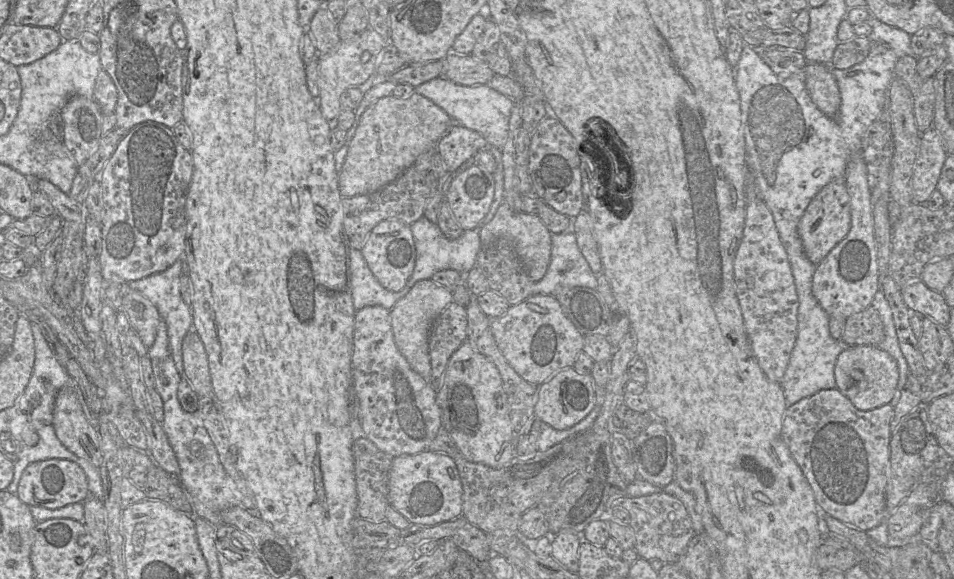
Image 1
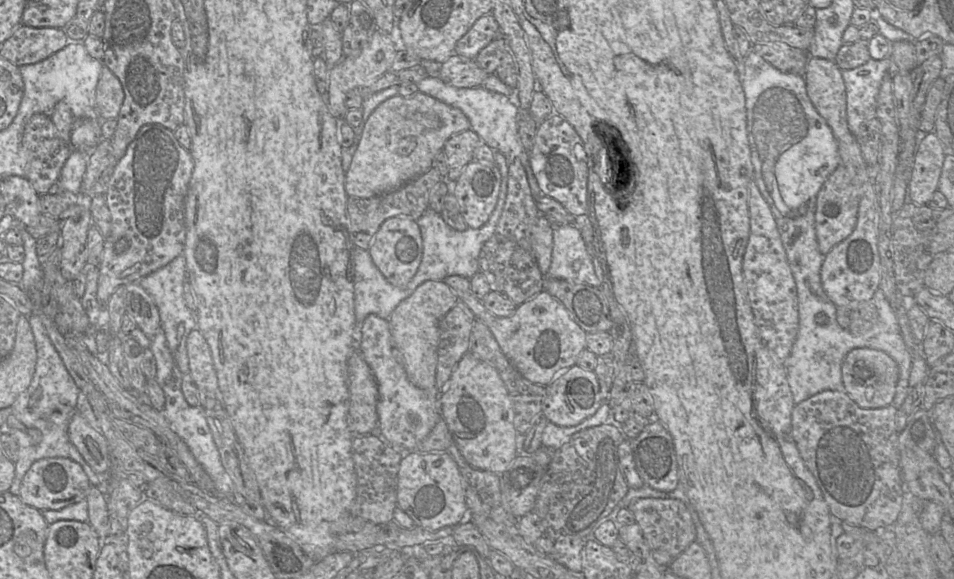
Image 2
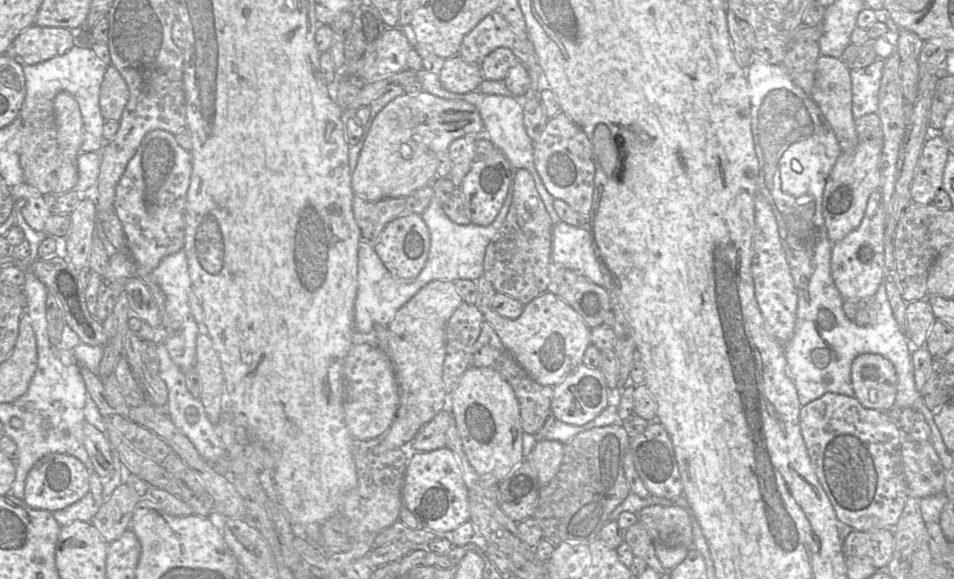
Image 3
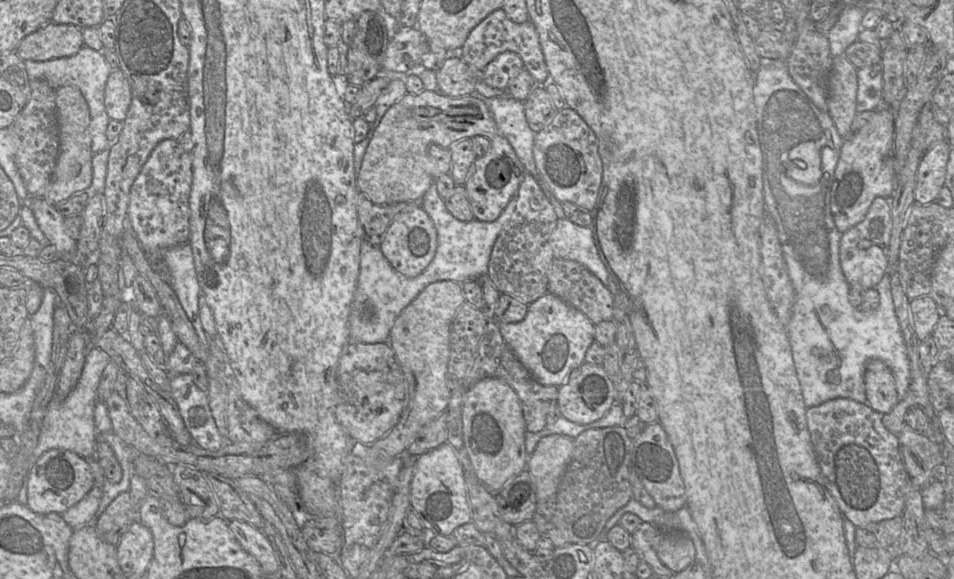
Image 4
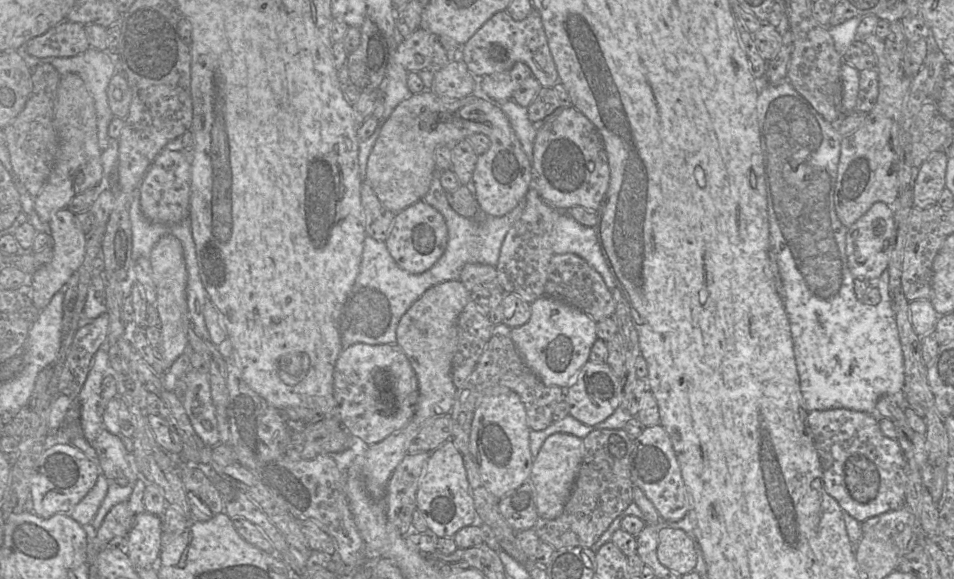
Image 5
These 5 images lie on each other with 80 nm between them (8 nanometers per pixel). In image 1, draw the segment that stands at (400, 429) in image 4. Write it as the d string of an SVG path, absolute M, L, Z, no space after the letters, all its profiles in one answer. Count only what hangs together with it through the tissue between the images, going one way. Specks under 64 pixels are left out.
M432 279L420 280L396 302L390 310L390 322L394 341L411 368L424 379L430 380L429 334L432 323L453 302L452 291Z

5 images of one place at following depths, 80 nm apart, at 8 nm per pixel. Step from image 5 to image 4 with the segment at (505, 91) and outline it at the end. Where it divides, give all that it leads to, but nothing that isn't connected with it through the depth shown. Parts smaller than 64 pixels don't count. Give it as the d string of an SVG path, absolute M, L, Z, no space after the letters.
M505 51L480 72L480 80L493 88L506 90L510 81L523 69L524 64L519 55L512 51Z

